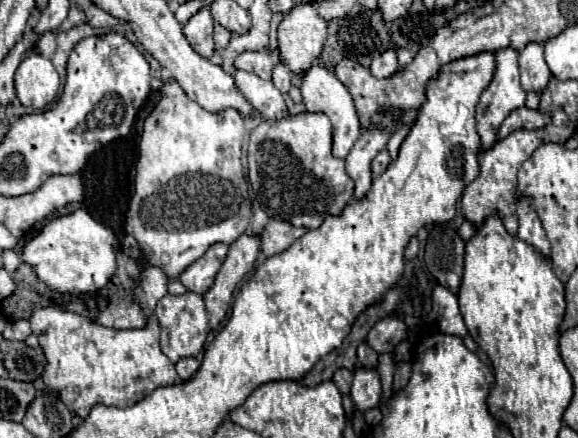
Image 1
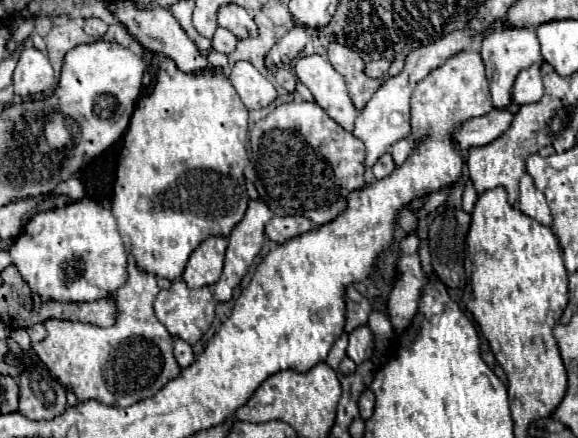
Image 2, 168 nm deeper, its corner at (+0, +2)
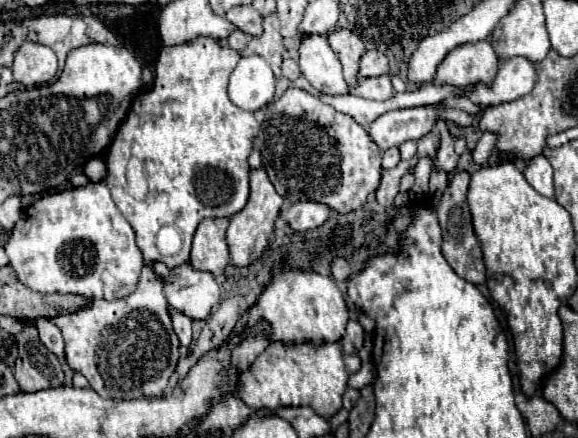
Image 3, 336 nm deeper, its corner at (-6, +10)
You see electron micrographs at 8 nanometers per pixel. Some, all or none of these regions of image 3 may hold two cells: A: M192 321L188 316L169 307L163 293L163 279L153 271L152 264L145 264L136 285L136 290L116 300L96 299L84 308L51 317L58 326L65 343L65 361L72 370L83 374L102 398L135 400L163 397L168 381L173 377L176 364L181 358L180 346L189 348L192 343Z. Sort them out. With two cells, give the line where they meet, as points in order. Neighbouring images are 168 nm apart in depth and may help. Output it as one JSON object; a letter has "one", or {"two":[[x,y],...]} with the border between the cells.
{"A":{"two":[[169,307],[168,313],[172,328],[181,345]]}}

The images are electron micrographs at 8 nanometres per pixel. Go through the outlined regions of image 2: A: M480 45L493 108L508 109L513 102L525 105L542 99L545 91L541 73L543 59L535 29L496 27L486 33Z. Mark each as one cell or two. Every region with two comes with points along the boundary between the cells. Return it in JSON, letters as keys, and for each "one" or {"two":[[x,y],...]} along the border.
{"A":{"two":[[541,64],[535,61],[517,74],[511,89],[511,99],[513,101]]}}

